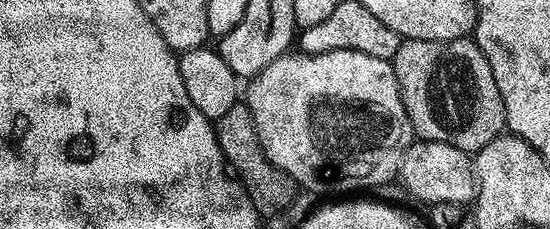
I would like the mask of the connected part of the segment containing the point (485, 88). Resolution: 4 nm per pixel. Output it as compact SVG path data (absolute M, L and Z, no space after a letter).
M471 38L447 39L404 39L398 53L390 60L394 73L398 77L398 89L402 97L404 112L412 122L412 130L421 140L442 141L446 145L454 145L469 153L482 150L490 141L505 134L504 102L502 93L498 93L498 85L494 81L494 73Z

